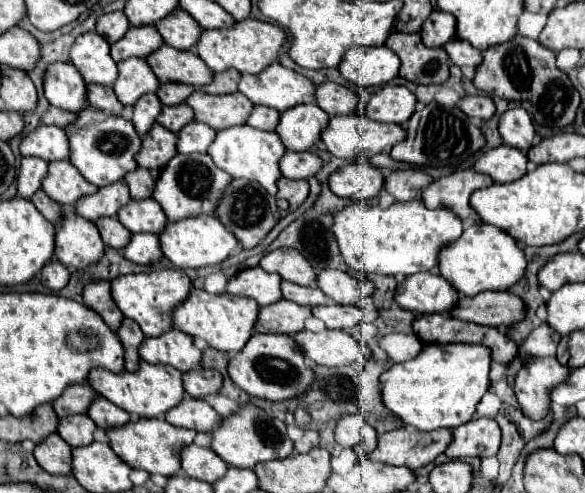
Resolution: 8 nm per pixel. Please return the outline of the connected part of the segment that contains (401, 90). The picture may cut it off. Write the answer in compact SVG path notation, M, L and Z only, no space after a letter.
M384 85L368 95L368 101L358 107L358 113L386 123L406 123L414 113L416 97L402 85Z

